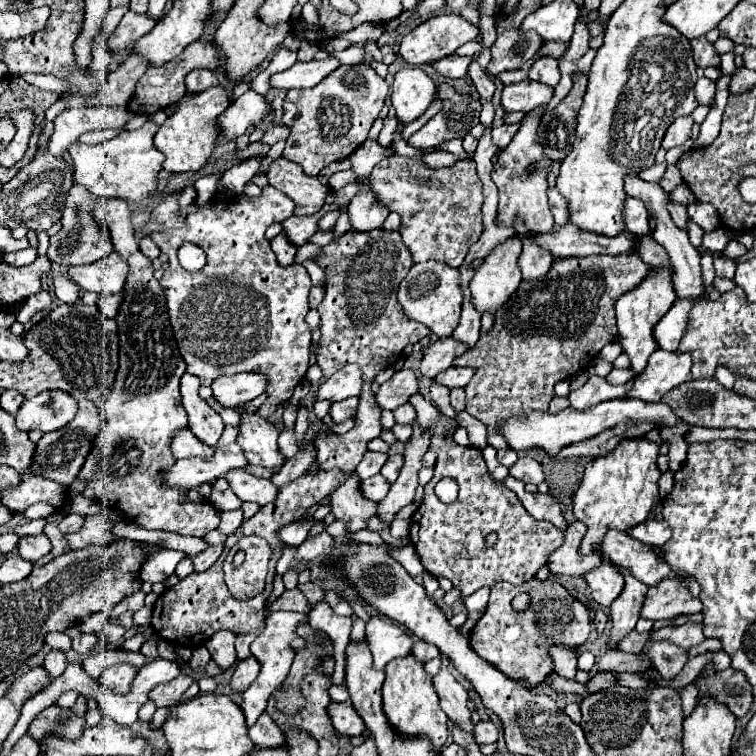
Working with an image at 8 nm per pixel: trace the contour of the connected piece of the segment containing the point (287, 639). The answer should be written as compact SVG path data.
M272 612L268 614L266 618L266 628L264 632L252 642L250 650L252 650L252 656L260 662L260 674L258 678L252 682L252 686L242 694L242 712L246 716L246 726L254 726L254 722L258 720L260 714L264 714L266 710L266 704L268 704L268 698L272 696L272 692L276 692L282 682L286 680L288 672L290 672L290 666L294 662L294 654L296 650L292 648L292 640L296 638L296 630L300 624L306 624L308 622L308 614L298 614L298 612Z

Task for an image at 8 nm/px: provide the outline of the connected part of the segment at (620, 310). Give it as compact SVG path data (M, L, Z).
M656 268L656 272L650 274L640 286L636 286L634 290L630 290L628 294L624 294L616 302L618 342L620 342L622 350L628 354L628 358L632 362L630 370L636 376L646 368L646 362L648 362L650 354L654 350L658 350L656 338L654 338L654 326L670 310L670 306L674 304L674 300L676 300L676 294L674 294L674 284L670 282L670 274L666 270L662 270L662 268Z

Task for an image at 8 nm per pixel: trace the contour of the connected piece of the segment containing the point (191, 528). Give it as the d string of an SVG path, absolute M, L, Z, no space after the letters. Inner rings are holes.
M98 198L94 216L108 228L114 250L130 264L130 274L124 286L124 304L116 318L120 326L120 368L112 392L98 400L104 424L76 478L86 482L82 492L86 498L124 512L146 530L170 530L182 536L208 534L220 524L220 514L214 506L208 502L192 504L184 500L182 490L160 488L160 472L176 462L170 442L178 430L188 426L188 416L178 390L186 362L180 356L168 322L164 294L152 276L152 260L138 250L126 200Z

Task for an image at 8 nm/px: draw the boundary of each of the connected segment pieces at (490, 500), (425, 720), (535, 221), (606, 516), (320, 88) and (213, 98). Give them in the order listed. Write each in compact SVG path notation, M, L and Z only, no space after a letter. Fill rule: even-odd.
M414 394L410 404L416 408L420 428L430 432L430 450L436 454L434 478L426 484L424 500L410 520L410 540L424 570L436 578L448 578L454 588L460 590L460 600L484 586L492 588L500 580L522 584L534 578L534 574L546 564L546 558L562 546L564 534L550 522L530 518L518 496L492 478L478 448L454 442L452 436L458 428L456 418L440 414L440 410L420 394ZM442 476L454 478L460 486L458 498L452 504L442 504L434 494L434 486ZM490 532L498 534L498 542L492 548L484 548L484 538Z
M414 654L394 658L390 666L384 668L386 680L382 688L382 700L384 700L384 712L390 720L390 724L408 736L428 736L438 750L444 748L448 740L448 718L446 712L440 708L440 698L434 690L432 676L424 670L424 662L416 660Z
M536 108L532 112L526 114L518 134L514 136L514 140L502 150L502 154L498 156L498 162L494 164L492 170L492 180L498 186L500 192L500 202L498 202L498 224L500 226L510 226L514 228L514 222L518 222L516 218L522 220L522 224L526 226L528 232L532 234L546 234L546 232L554 232L554 218L552 212L548 208L548 198L546 198L546 174L548 174L548 166L552 164L552 160L548 160L542 154L542 146L536 142L536 128L540 122L544 108ZM528 164L536 164L536 170L528 176L522 178L524 170Z
M644 438L622 440L612 454L596 458L592 464L586 466L584 480L572 500L576 520L588 526L588 532L580 546L582 554L600 550L602 536L608 528L626 532L630 526L636 526L648 518L652 504L660 498L658 478L662 476L662 472L656 466L656 456L658 446L654 442L648 442Z
M368 64L340 66L330 72L318 86L296 90L296 104L304 102L302 106L312 108L312 112L324 114L294 114L294 90L288 90L284 98L282 122L292 132L286 140L282 156L300 164L310 176L316 176L324 166L332 162L348 158L368 138L368 130L384 106L386 94L386 80L380 78Z
M214 86L210 90L202 90L202 94L190 94L186 92L178 104L176 110L166 122L160 126L160 130L154 136L154 146L166 156L162 168L166 172L188 172L188 170L198 170L208 156L212 154L212 148L218 138L218 128L216 128L216 118L226 110L230 104L228 92L222 86Z

